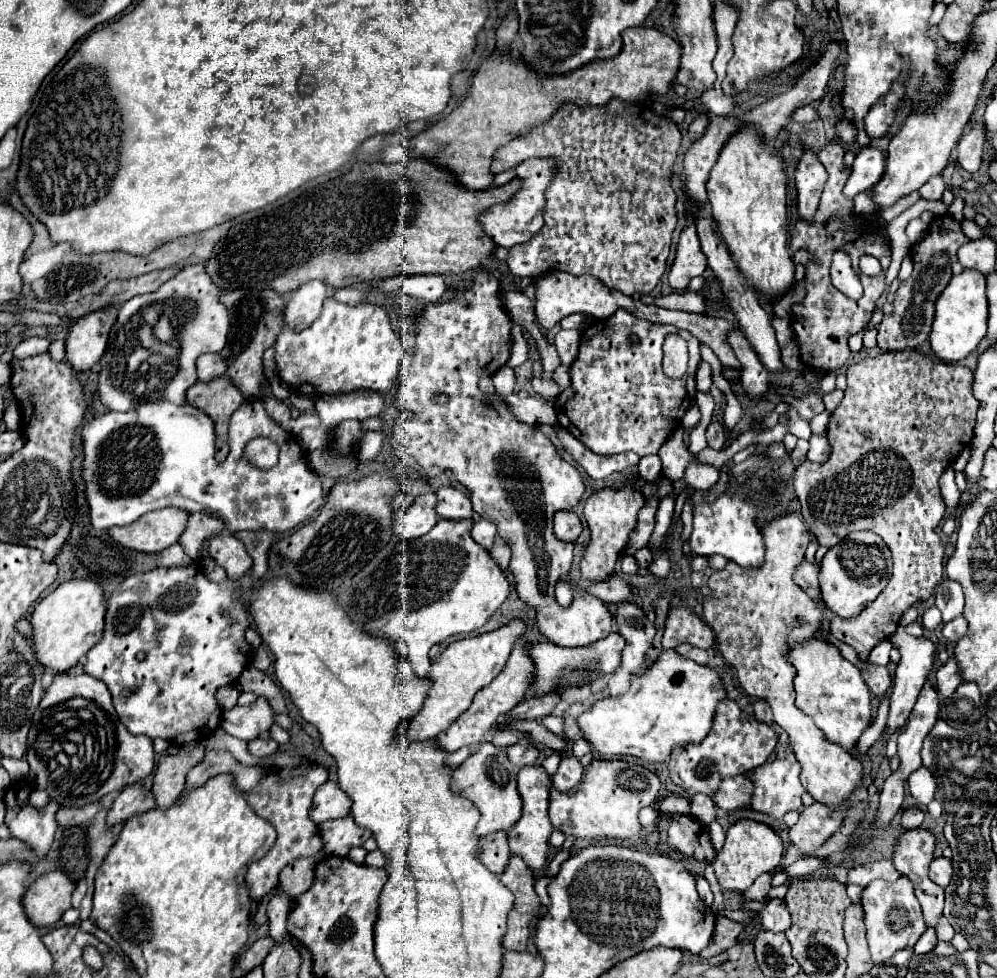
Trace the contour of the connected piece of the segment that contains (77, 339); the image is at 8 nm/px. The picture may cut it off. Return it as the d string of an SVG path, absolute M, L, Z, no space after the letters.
M118 307L96 309L80 317L66 339L66 361L78 371L90 369L106 351L108 333L116 323Z

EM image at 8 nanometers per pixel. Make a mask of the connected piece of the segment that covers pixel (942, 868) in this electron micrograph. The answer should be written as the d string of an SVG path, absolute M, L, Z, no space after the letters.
M938 857L932 861L932 867L930 867L930 875L934 879L934 883L938 883L940 887L946 887L950 881L952 881L952 873L954 873L954 867L952 867L952 859L946 859L946 857Z

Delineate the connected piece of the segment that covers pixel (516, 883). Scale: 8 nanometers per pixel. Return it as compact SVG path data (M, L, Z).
M512 855L506 871L500 875L500 881L504 881L506 887L510 887L516 895L512 915L508 919L508 931L502 943L508 951L524 951L534 931L534 925L544 913L540 897L534 889L534 873L520 857Z

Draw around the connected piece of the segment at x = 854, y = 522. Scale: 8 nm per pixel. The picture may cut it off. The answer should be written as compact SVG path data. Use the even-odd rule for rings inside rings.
M886 351L886 353L880 353L876 357L866 357L862 359L860 363L854 363L846 369L846 377L848 377L848 387L844 391L844 399L842 403L838 405L838 409L830 415L830 423L828 423L828 443L832 447L832 453L830 453L830 459L822 465L814 465L814 463L800 463L794 471L794 491L796 495L800 497L800 505L802 505L802 517L808 525L808 529L816 535L818 543L824 545L824 547L834 547L836 545L836 537L844 539L848 533L852 531L860 531L860 529L870 529L870 531L878 531L880 537L884 539L884 543L890 547L892 551L892 561L894 561L894 569L892 569L892 577L888 581L888 585L884 587L884 591L856 617L850 617L850 619L844 619L844 617L838 617L834 615L832 621L830 621L830 633L838 639L838 641L844 641L846 645L850 645L852 649L856 649L856 653L866 661L868 659L868 653L882 641L882 639L888 639L896 627L898 627L898 621L902 617L902 613L906 609L910 609L914 603L918 601L926 601L936 585L942 581L942 575L944 575L944 545L940 541L940 535L936 533L936 527L942 523L944 515L946 515L946 507L942 503L942 495L940 495L940 487L938 487L938 479L942 475L942 471L946 467L952 465L952 461L956 459L956 455L970 443L972 435L974 435L974 423L976 423L976 411L978 411L978 399L974 397L972 393L972 383L974 383L974 373L966 367L966 365L960 365L960 363L942 363L942 361L932 361L928 359L926 355L922 353L916 353L916 351Z

